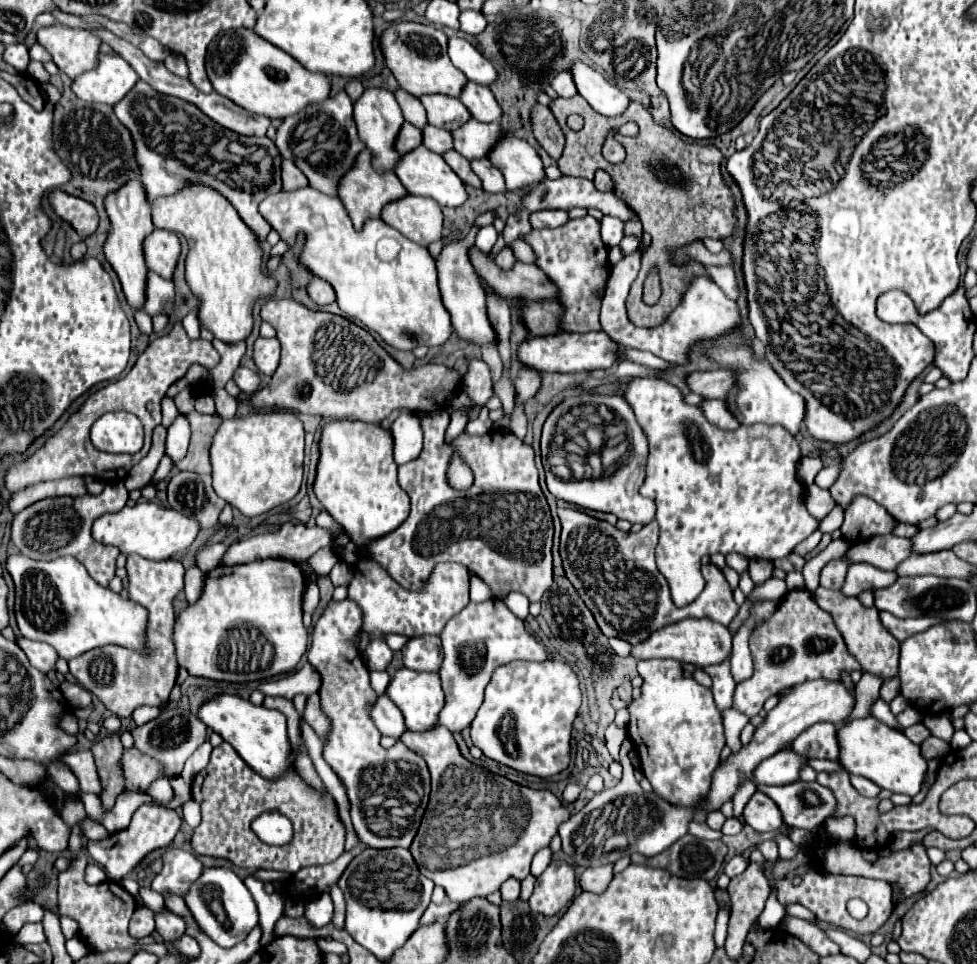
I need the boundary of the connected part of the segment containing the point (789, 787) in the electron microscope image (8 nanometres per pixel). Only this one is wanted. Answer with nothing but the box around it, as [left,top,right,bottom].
[756,780,836,830]

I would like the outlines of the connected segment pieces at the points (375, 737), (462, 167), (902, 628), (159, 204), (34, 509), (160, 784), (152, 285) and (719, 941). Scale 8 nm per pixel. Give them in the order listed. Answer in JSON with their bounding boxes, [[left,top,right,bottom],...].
[[308,598,430,848],[442,150,482,188],[879,612,942,642],[152,184,276,344],[10,482,128,586],[148,778,174,802],[144,272,174,316],[716,908,730,948]]

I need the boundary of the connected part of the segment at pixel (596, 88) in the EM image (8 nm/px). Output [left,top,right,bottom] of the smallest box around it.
[570,60,630,116]

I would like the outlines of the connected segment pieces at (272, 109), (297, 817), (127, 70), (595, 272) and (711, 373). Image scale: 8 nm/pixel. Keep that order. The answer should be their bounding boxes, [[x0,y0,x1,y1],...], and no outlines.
[[206,30,330,118],[192,742,346,874],[72,54,138,106],[524,216,610,332],[686,370,734,398]]

